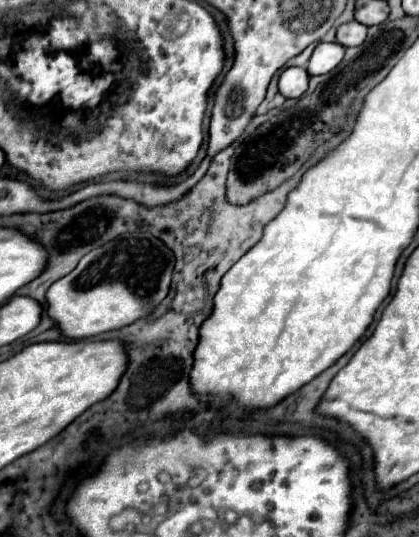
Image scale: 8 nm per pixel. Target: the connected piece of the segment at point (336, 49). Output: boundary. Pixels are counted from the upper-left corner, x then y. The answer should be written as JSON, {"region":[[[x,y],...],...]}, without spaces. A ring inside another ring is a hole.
{"region":[[[319,42],[313,50],[307,72],[311,76],[327,74],[343,60],[343,54],[345,54],[345,48],[341,44],[337,44],[337,42]]]}

